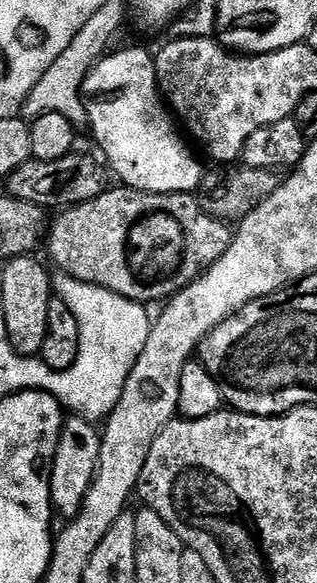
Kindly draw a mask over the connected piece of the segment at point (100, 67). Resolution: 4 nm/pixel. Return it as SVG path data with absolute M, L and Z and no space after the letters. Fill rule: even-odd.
M152 50L113 52L99 58L87 73L81 90L89 133L98 152L107 156L110 172L114 176L116 173L123 180L120 182L136 193L194 194L203 182L205 165L187 146L188 138L173 120L160 94Z

